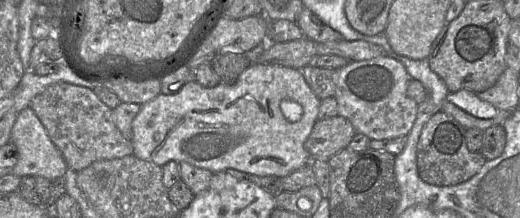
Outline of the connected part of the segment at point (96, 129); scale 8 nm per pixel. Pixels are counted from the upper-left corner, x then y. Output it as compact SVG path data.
M58 82L37 94L29 106L61 152L67 167L78 172L93 162L133 155L133 146L119 131L112 119L112 109L105 105L93 90Z

